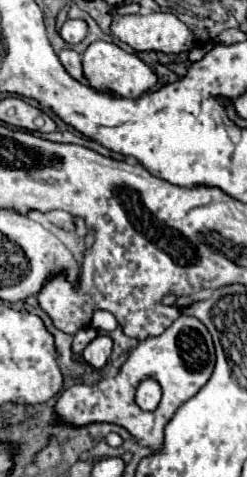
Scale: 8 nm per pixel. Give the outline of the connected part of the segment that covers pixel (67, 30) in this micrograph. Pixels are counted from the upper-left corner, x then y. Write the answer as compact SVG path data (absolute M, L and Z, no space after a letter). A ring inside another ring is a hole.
M69 19L69 21L65 21L63 27L61 27L61 37L63 37L69 45L81 43L85 35L87 35L87 23L81 21L81 19Z

